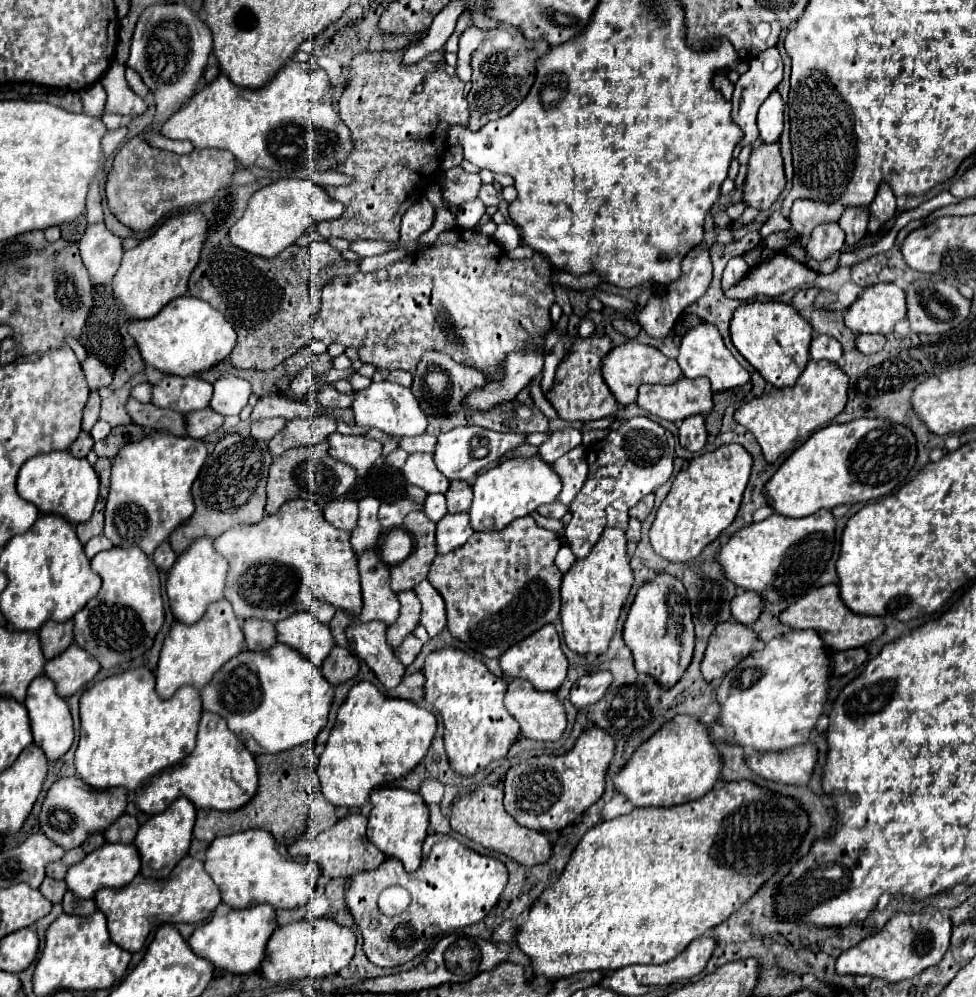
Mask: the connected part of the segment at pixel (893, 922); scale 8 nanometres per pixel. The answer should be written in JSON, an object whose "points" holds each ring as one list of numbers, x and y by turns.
{"points":[[932,905,922,909,920,913,894,913,888,923,876,931,876,935,864,937,858,945,844,951,836,961,838,973,850,975,872,975,886,981,902,981,916,977,924,969,936,965,950,947,952,921,942,915]]}

